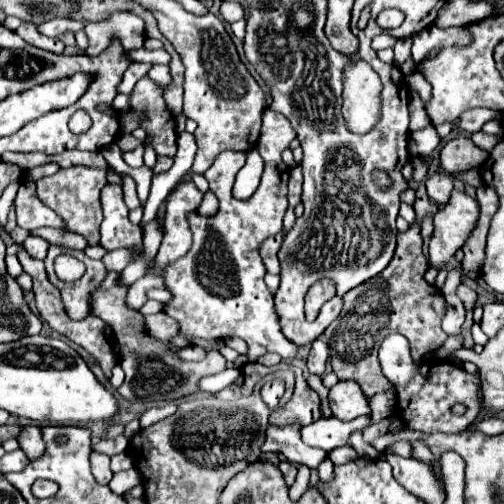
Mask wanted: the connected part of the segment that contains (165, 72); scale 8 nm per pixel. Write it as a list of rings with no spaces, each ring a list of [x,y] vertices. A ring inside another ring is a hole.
[[[154,64],[148,72],[148,76],[160,86],[160,88],[166,88],[166,84],[170,82],[170,70],[168,66],[162,66],[162,64]]]

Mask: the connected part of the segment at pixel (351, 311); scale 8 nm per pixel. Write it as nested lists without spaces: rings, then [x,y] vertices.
[[[422,182],[416,188],[414,210],[416,210],[416,222],[406,232],[398,234],[396,252],[388,268],[384,268],[384,272],[380,272],[372,280],[366,280],[364,284],[346,292],[342,298],[344,306],[340,316],[324,332],[330,348],[330,364],[334,374],[340,380],[358,382],[368,398],[376,392],[392,388],[392,384],[384,380],[380,372],[380,364],[376,360],[378,348],[388,334],[398,332],[406,336],[414,360],[422,360],[424,354],[436,352],[446,342],[446,332],[442,330],[442,320],[446,316],[446,300],[438,288],[430,286],[424,280],[428,262],[422,254],[420,226],[422,220],[428,214],[436,214],[438,208],[430,204],[426,186]]]

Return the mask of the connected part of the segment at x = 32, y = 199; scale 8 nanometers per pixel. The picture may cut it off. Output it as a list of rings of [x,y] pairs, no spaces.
[[[24,180],[20,184],[18,196],[16,196],[16,220],[20,228],[34,230],[38,226],[52,226],[52,228],[64,228],[64,222],[60,216],[56,216],[54,210],[44,206],[36,196],[36,186],[30,180]]]

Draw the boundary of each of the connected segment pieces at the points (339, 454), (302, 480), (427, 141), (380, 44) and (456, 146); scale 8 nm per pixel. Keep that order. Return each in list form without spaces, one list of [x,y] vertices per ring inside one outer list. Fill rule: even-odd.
[[[342,446],[342,448],[334,448],[328,458],[334,462],[334,464],[346,464],[346,462],[352,462],[358,458],[356,450],[352,446]]]
[[[298,466],[298,476],[296,482],[290,486],[290,500],[300,500],[302,494],[308,490],[308,478],[310,478],[310,470],[304,466]]]
[[[432,124],[422,128],[420,132],[412,132],[408,140],[408,150],[410,154],[420,154],[420,156],[430,156],[430,152],[440,144],[440,136]]]
[[[380,34],[372,40],[372,47],[375,50],[383,50],[387,48],[393,48],[396,43],[396,39],[388,34]]]
[[[466,136],[446,142],[440,150],[440,164],[444,172],[448,174],[458,174],[458,172],[466,172],[472,168],[480,168],[486,158],[488,158],[488,152],[478,148]]]

